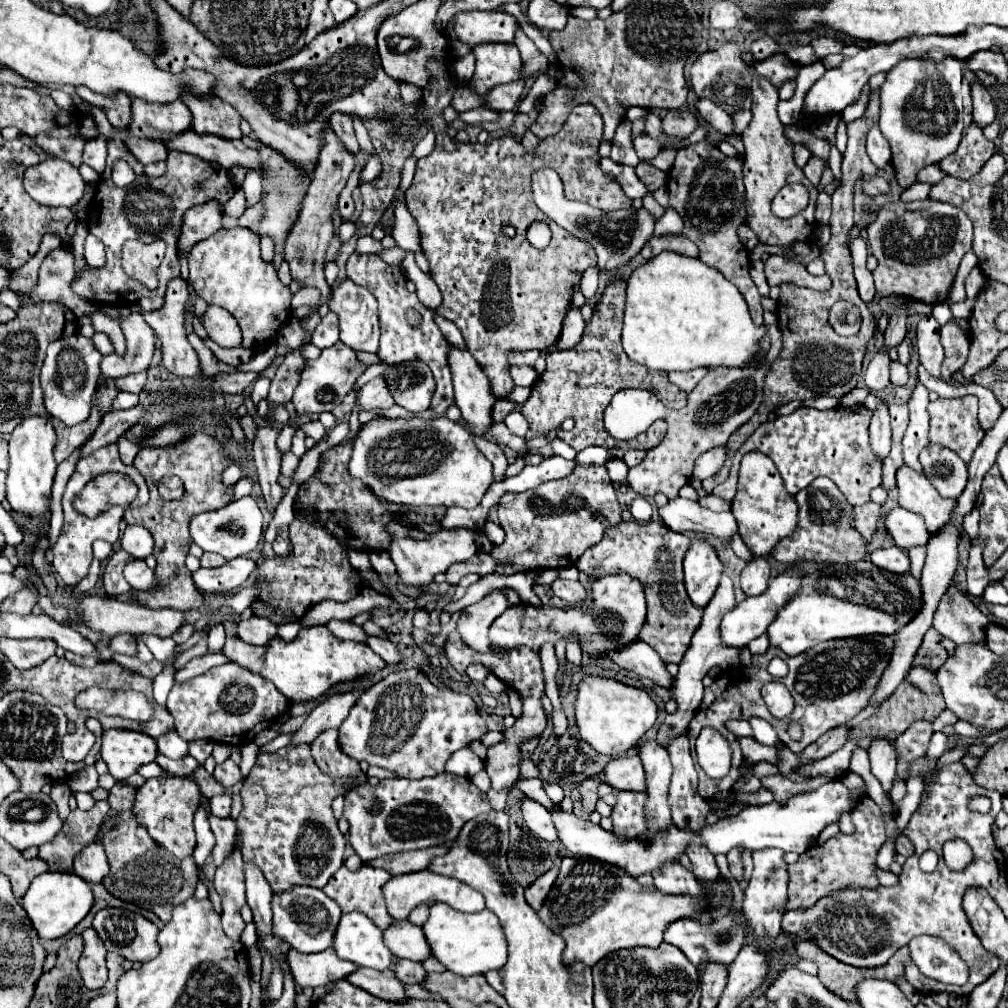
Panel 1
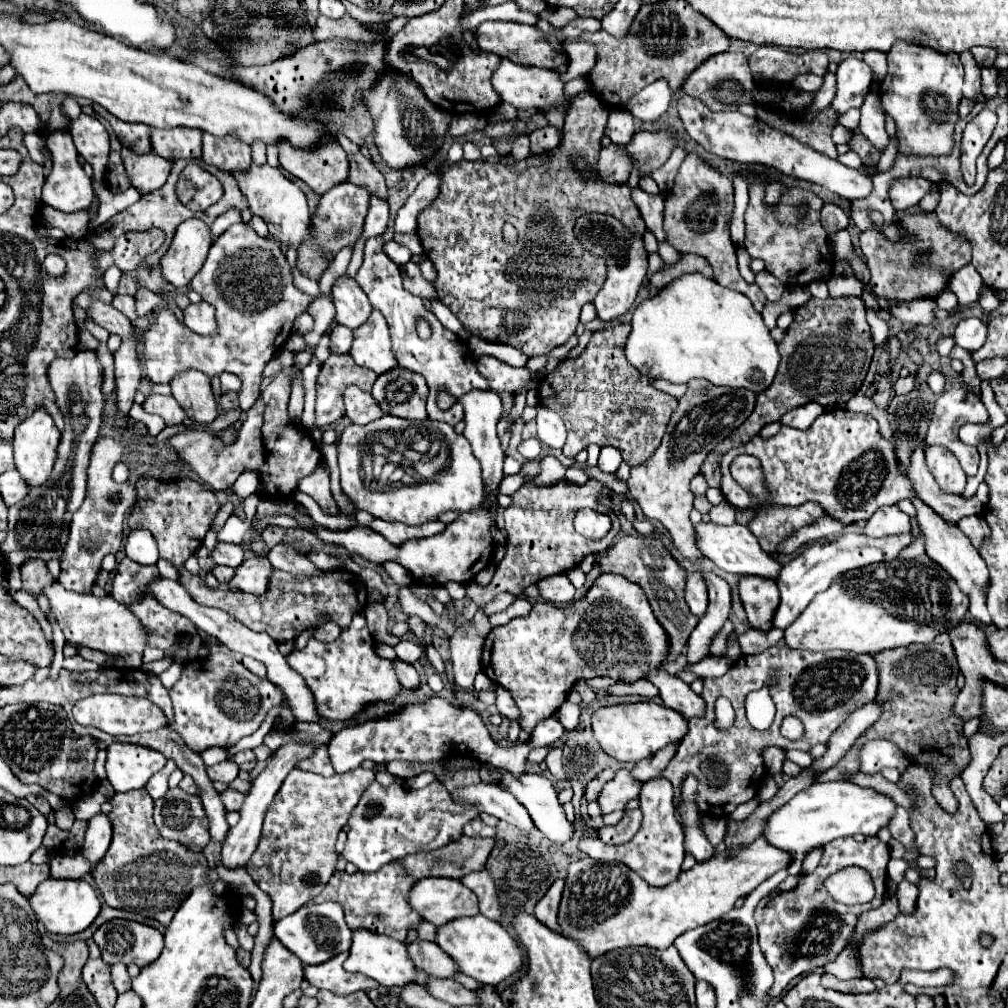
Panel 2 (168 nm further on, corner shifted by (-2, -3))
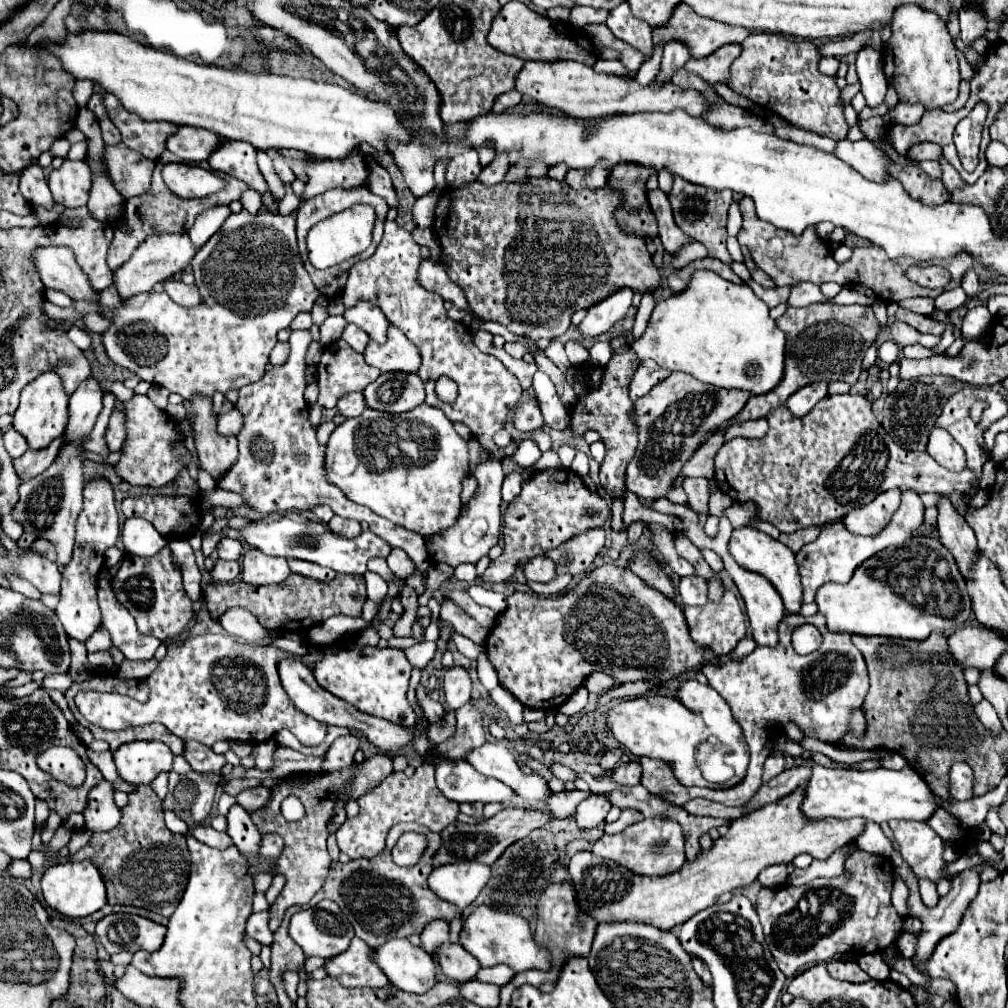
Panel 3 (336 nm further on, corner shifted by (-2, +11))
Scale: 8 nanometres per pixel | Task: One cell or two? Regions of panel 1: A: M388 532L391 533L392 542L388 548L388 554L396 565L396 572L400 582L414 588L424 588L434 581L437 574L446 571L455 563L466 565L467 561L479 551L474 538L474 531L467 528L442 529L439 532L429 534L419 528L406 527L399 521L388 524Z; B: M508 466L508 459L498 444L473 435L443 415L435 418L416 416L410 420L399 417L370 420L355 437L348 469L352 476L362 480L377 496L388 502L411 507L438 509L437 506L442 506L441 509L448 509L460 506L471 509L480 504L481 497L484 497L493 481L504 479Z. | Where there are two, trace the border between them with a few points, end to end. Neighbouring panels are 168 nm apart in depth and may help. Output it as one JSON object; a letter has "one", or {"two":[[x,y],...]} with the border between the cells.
{"A":"one","B":{"two":[[473,435],[473,443],[491,463],[493,480]]}}

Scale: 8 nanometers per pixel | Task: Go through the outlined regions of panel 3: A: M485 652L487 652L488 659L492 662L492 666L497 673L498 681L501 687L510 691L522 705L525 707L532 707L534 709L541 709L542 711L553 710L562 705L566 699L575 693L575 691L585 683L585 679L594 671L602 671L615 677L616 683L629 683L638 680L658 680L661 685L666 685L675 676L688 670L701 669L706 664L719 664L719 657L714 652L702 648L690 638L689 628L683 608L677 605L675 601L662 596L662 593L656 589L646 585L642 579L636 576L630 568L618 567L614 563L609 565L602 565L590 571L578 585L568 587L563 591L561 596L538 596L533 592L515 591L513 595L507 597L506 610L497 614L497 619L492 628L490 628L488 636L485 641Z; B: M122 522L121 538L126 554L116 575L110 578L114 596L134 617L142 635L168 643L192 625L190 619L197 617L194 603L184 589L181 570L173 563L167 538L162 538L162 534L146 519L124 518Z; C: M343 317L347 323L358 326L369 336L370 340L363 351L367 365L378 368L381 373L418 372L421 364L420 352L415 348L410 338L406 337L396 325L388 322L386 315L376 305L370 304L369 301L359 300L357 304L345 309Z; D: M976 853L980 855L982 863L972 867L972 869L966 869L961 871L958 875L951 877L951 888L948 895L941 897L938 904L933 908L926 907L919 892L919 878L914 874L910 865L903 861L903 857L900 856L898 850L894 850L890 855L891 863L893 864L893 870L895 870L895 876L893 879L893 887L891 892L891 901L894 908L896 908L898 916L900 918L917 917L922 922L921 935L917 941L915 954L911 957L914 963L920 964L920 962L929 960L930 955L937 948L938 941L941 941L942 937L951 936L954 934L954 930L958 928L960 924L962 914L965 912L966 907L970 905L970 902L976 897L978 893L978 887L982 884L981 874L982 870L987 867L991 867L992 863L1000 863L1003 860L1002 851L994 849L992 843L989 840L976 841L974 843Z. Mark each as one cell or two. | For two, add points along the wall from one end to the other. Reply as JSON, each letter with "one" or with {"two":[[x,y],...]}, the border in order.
{"A":"one","B":{"two":[[166,546],[151,556],[126,554]]},"C":{"two":[[389,323],[385,332],[386,338],[383,342],[378,343],[374,339],[370,339]]},"D":{"two":[[895,874],[900,877],[907,887],[906,906],[909,914]]}}

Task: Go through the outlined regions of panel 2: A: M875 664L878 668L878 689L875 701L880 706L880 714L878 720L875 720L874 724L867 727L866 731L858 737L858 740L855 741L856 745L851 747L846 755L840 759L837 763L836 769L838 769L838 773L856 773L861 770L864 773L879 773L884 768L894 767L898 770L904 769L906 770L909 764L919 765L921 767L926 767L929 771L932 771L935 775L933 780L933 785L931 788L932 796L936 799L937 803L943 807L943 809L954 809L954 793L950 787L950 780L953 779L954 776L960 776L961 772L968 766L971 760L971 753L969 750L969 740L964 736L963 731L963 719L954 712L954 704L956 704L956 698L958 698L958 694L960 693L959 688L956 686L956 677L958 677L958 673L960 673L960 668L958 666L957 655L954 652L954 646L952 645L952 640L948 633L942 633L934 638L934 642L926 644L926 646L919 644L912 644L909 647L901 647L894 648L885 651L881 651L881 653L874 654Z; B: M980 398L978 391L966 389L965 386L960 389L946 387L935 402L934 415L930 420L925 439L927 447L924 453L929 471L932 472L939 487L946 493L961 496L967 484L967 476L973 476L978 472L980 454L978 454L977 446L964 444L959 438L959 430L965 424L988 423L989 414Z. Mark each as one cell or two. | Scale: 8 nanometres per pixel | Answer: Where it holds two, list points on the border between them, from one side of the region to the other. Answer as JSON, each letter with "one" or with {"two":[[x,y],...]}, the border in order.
{"A":{"two":[[909,763],[892,742],[875,738],[861,747],[859,769]]},"B":{"two":[[927,446],[929,444],[943,445],[957,459],[966,476]]}}

